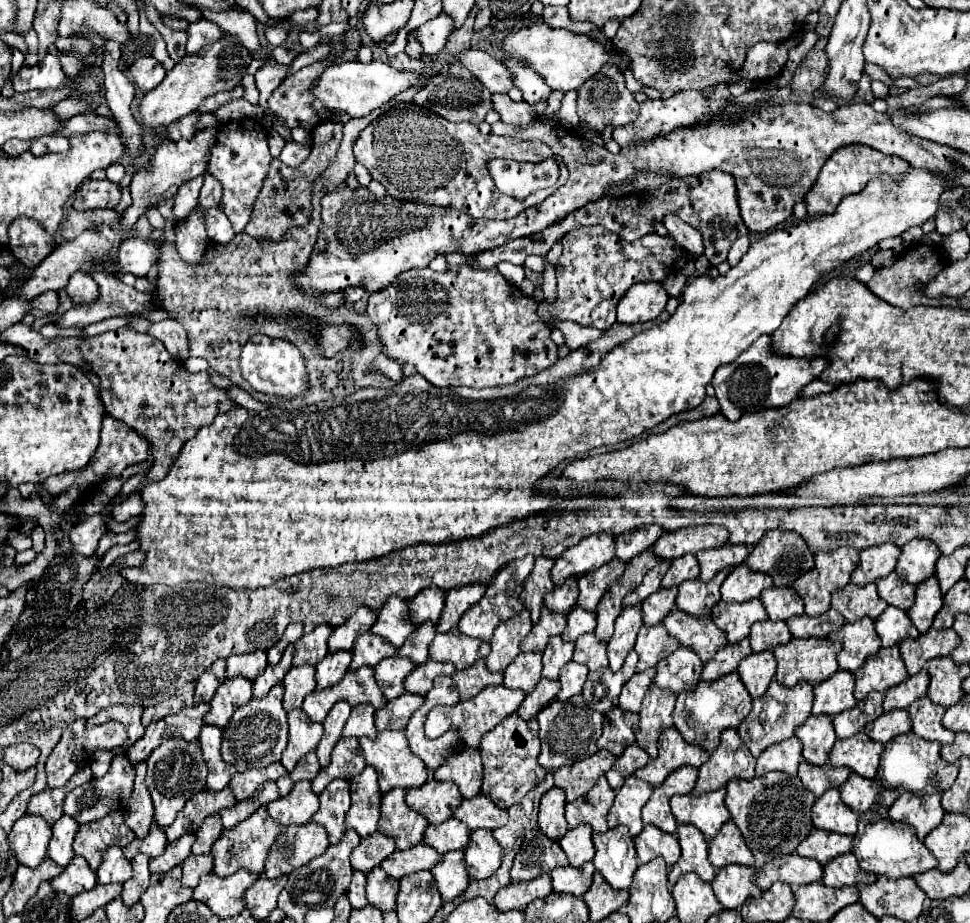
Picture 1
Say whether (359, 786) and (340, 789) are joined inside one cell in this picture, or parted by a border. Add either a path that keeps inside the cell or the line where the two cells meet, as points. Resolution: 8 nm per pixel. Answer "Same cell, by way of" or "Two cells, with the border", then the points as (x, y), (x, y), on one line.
Two cells, with the border (347, 830), (347, 827), (345, 826), (345, 816), (351, 805), (349, 780)

